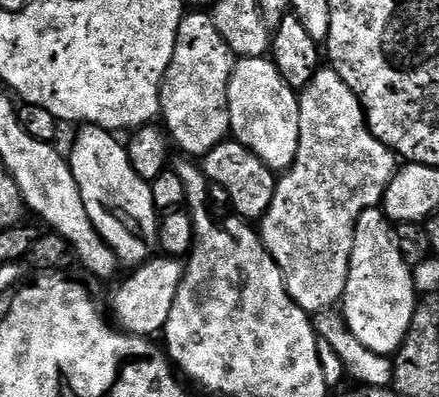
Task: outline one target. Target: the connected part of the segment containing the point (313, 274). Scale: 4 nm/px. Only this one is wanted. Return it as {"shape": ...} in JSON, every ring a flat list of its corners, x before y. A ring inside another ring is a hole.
{"shape":[[332,69,317,70,315,77,305,86,304,91,300,92,299,98,301,100,299,105,299,153,289,170,284,172,277,180,275,197,271,199,271,209,259,221,259,234,267,253,271,253,271,257,279,265,279,269,285,278,287,293,293,298,295,305,299,305,303,310,310,313,316,313,316,311,325,311,328,307,335,306,336,303,338,306,344,300,347,273,351,265,351,249,355,241,355,225,364,211,381,206,381,198,385,195,387,185,391,185,391,177,395,177,399,159,398,156,393,154,390,147,380,143,371,133,359,97,355,97,355,93,345,84,343,77,339,77,339,73,335,73]]}

